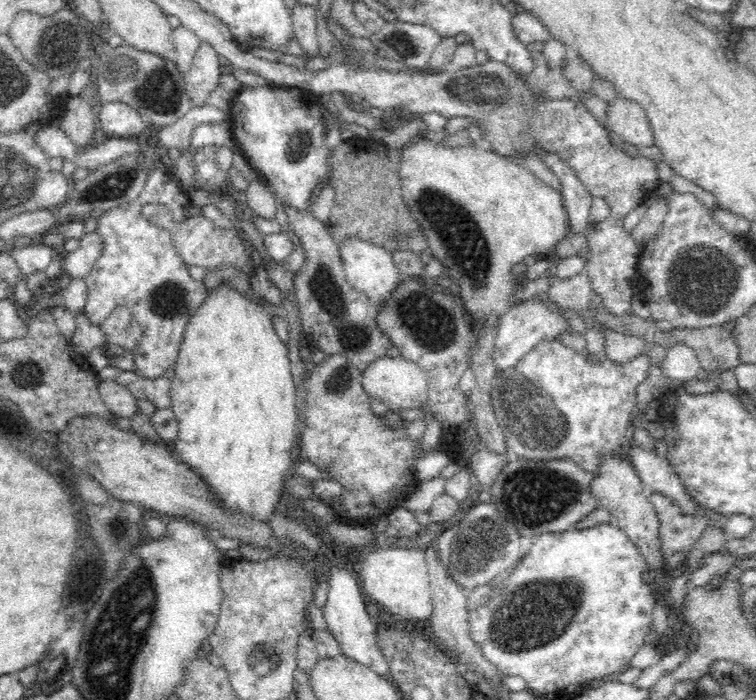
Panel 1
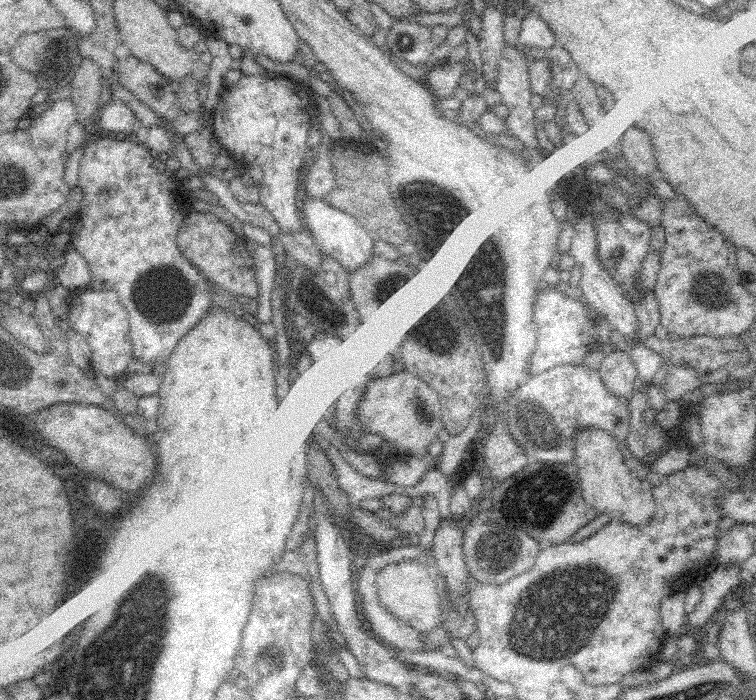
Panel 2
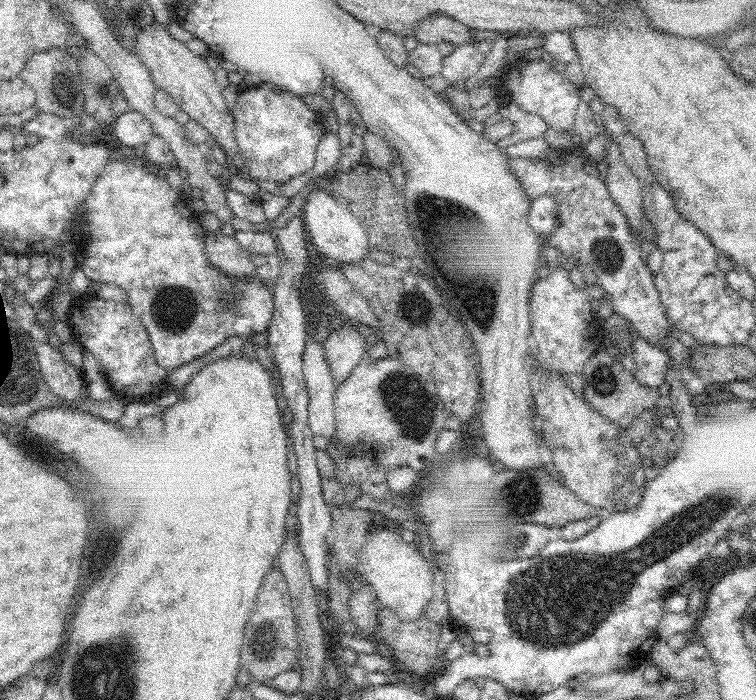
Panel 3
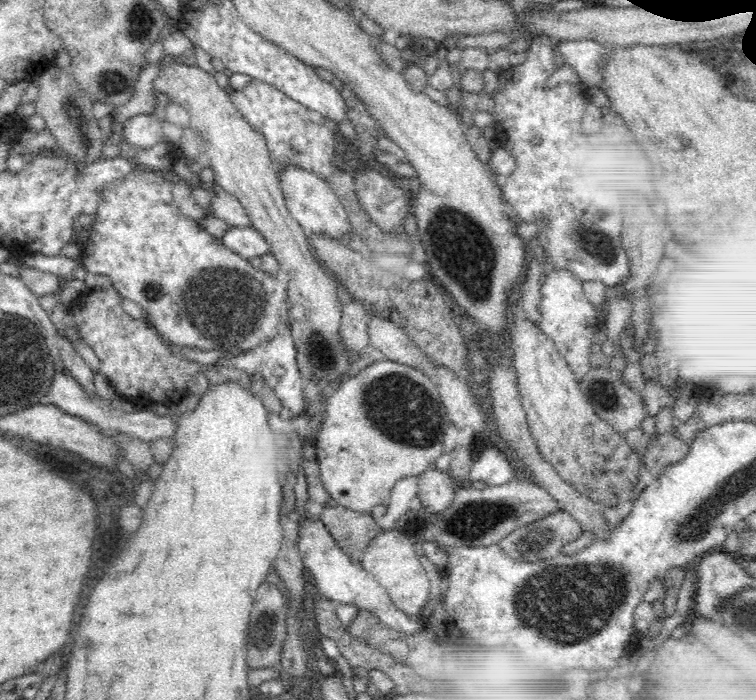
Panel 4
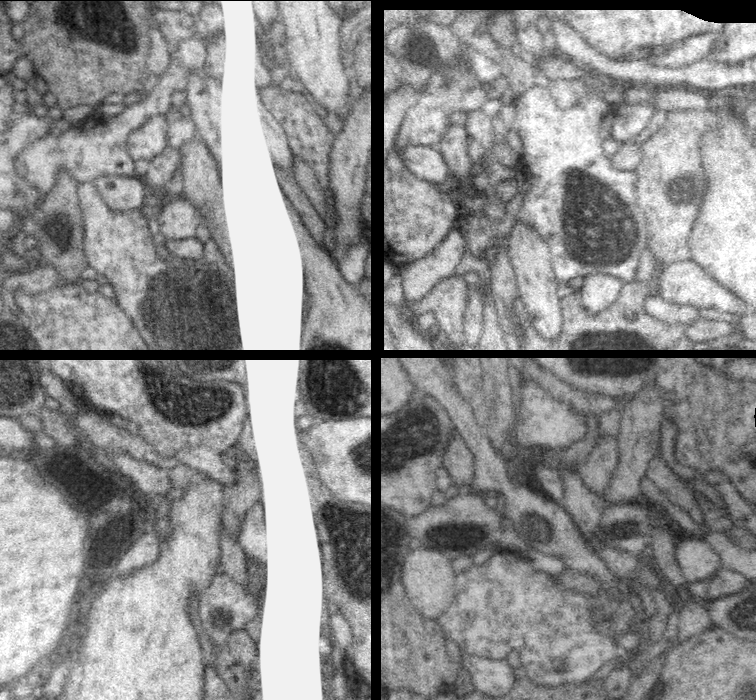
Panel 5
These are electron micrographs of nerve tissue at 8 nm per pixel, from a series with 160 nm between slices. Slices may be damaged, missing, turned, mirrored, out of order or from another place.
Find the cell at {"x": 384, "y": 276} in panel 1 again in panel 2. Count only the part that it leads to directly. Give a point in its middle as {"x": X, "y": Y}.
{"x": 339, "y": 235}

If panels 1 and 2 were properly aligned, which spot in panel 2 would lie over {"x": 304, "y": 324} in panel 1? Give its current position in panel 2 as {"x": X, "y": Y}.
{"x": 293, "y": 311}

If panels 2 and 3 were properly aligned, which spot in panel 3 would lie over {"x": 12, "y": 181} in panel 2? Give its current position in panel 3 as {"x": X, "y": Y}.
{"x": 18, "y": 188}

